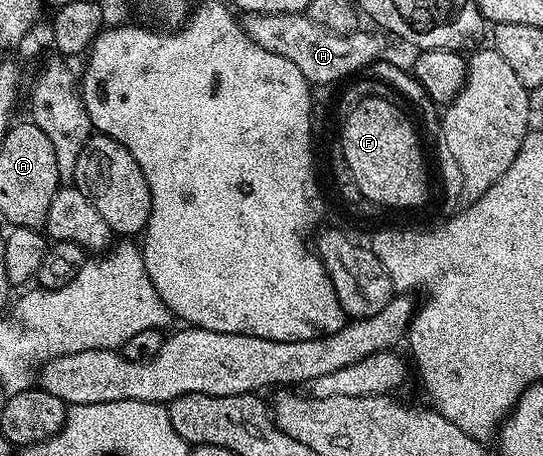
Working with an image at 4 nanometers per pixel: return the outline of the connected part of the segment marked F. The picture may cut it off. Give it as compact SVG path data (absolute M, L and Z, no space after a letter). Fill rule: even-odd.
M363 99L357 108L354 108L352 112L345 114L343 116L344 128L340 131L340 136L338 136L338 142L342 147L342 152L344 152L346 157L346 165L349 166L349 171L352 174L354 181L357 182L358 189L364 194L365 200L368 203L377 203L380 207L416 207L424 198L428 195L428 171L424 168L424 151L420 148L420 135L416 132L416 127L414 124L408 120L408 115L406 112L400 108L400 105L396 103L391 103L385 99Z

